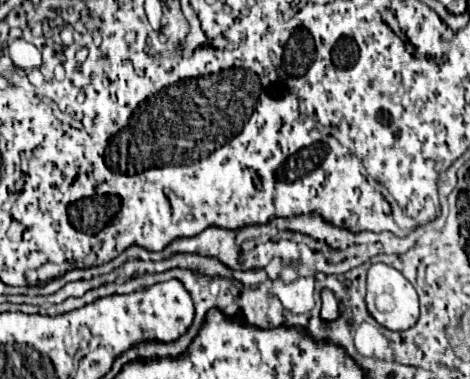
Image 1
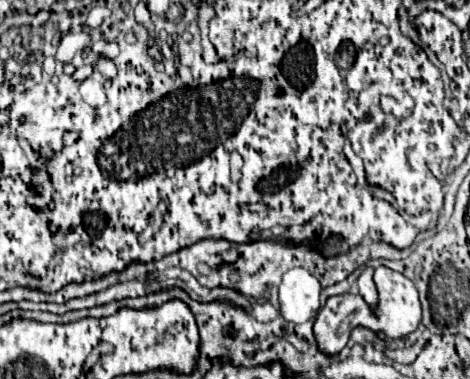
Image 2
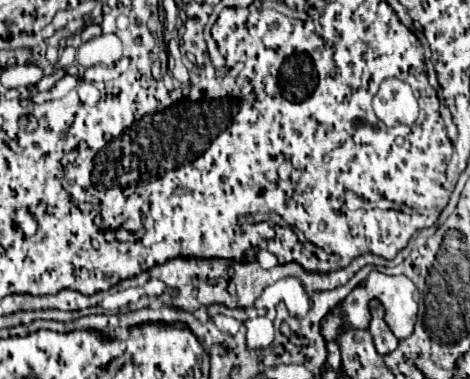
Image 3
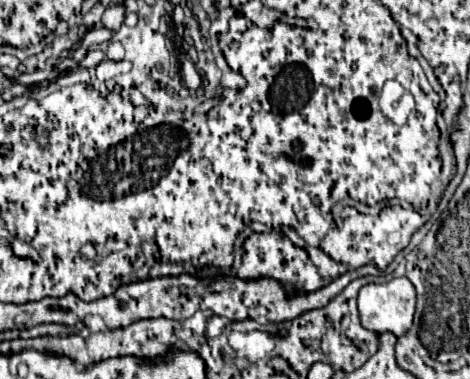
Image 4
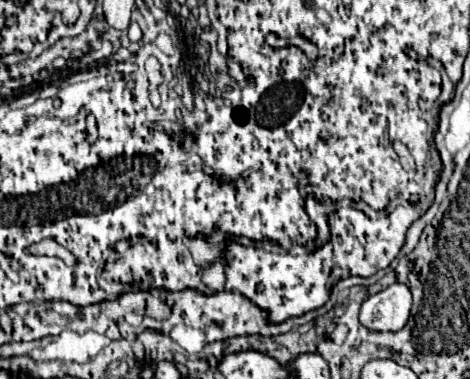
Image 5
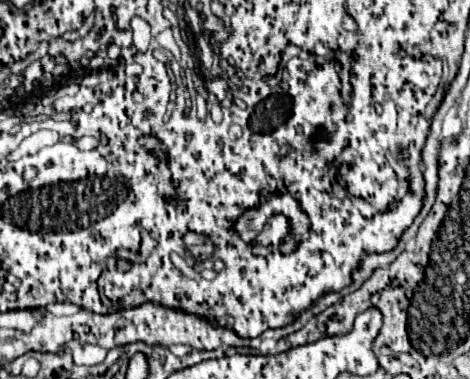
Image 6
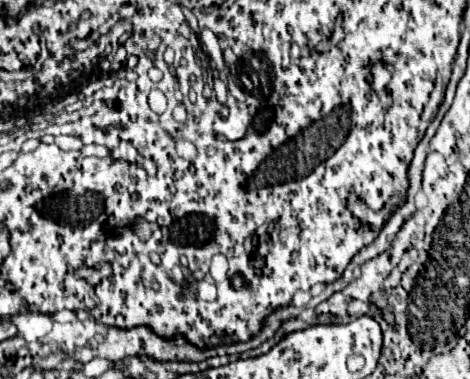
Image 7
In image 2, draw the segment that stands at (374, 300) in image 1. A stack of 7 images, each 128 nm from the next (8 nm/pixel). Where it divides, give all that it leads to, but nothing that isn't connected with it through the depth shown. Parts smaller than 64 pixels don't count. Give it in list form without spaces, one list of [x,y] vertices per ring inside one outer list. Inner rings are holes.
[[[378,266],[374,270],[374,282],[378,288],[376,308],[368,306],[360,294],[350,294],[350,292],[342,296],[330,296],[324,308],[320,308],[316,322],[314,322],[314,336],[322,352],[338,354],[346,346],[346,340],[354,326],[366,326],[374,332],[384,332],[386,338],[404,338],[406,334],[418,328],[422,320],[422,310],[420,310],[416,286],[400,272],[394,272],[386,266]]]

